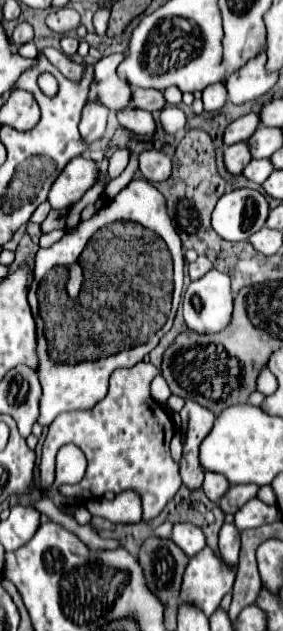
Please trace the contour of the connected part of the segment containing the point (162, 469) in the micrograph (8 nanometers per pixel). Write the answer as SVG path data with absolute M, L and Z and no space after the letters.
M139 362L133 368L115 370L111 374L107 396L93 408L59 414L57 420L49 426L49 434L43 444L39 486L47 488L53 484L55 454L63 444L73 442L87 456L87 472L77 486L61 486L63 496L79 496L85 504L87 500L101 498L107 492L119 494L131 488L137 490L143 498L143 520L153 520L159 516L165 504L179 490L181 476L179 464L173 462L169 454L173 422L165 408L157 404L149 394L149 384L157 374L157 368L147 362Z

